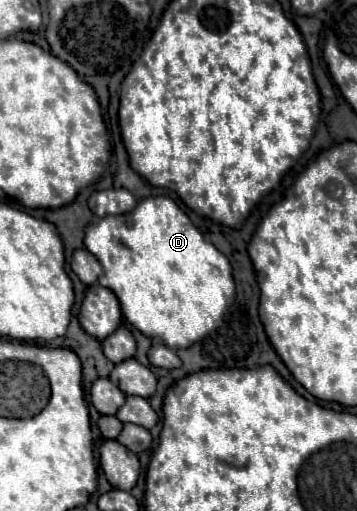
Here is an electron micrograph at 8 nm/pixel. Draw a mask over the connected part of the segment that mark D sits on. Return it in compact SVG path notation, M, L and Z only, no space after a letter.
M157 195L141 199L129 215L107 215L99 225L89 225L85 229L85 247L103 265L99 283L117 295L125 319L145 335L159 337L167 347L189 347L197 339L203 339L221 323L223 313L233 303L235 283L227 257L213 243L205 241L171 197Z

